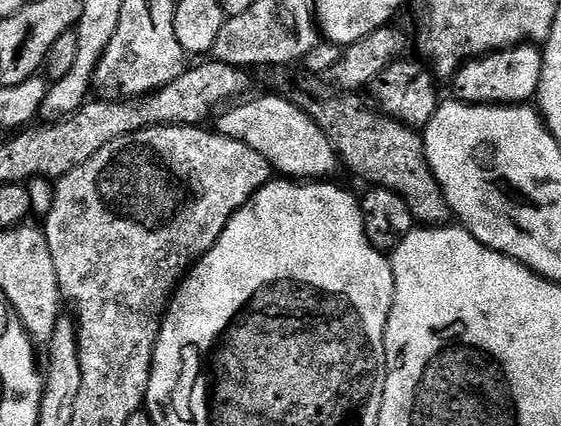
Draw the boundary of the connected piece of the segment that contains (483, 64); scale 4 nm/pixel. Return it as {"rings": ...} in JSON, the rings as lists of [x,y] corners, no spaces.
{"rings":[[[533,43],[513,45],[509,49],[489,53],[486,57],[466,61],[451,78],[451,97],[464,105],[524,105],[536,98],[539,75],[543,75],[542,50]]]}

